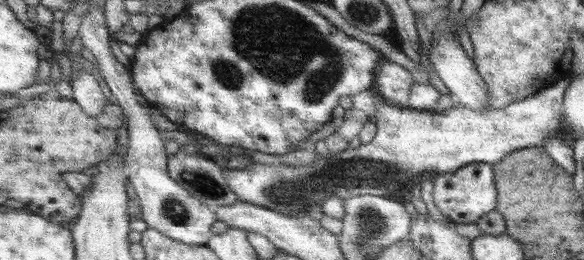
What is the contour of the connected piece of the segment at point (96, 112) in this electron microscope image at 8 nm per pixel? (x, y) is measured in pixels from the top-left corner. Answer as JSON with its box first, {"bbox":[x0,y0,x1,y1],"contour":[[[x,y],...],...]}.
{"bbox":[72,70,109,117],"contour":[[[85,70],[77,75],[76,80],[72,84],[72,90],[74,91],[74,100],[91,117],[99,117],[103,113],[103,109],[109,105],[99,80],[93,74],[85,72]]]}

